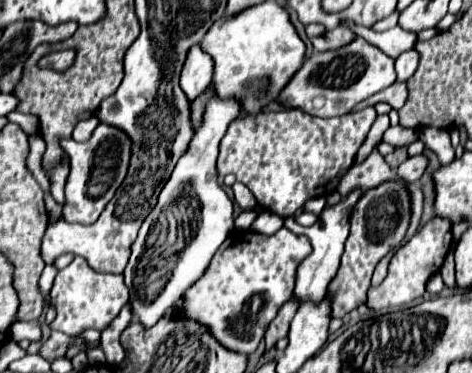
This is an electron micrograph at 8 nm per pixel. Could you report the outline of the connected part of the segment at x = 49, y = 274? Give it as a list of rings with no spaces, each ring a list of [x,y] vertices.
[[[46,265],[46,267],[44,267],[42,279],[40,279],[40,289],[42,289],[42,293],[44,293],[44,295],[52,289],[52,283],[54,283],[56,273],[58,273],[58,271],[56,271],[56,267],[54,267],[54,265]]]

